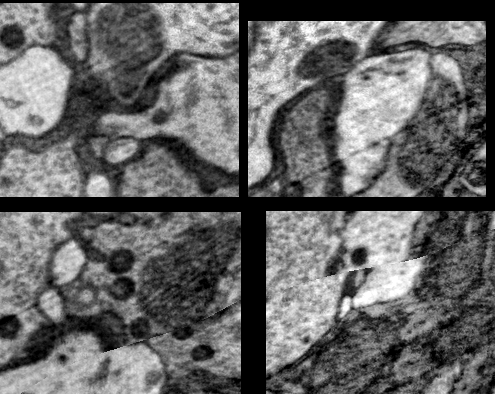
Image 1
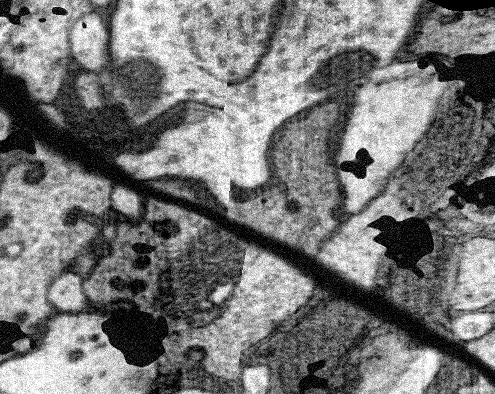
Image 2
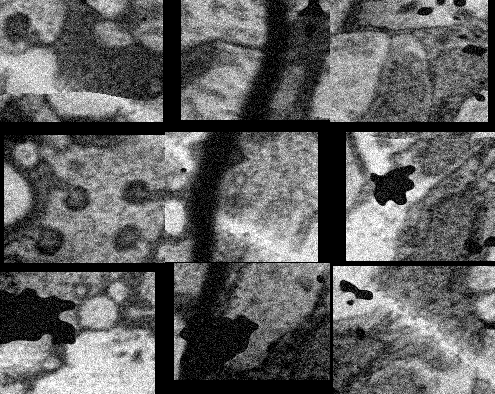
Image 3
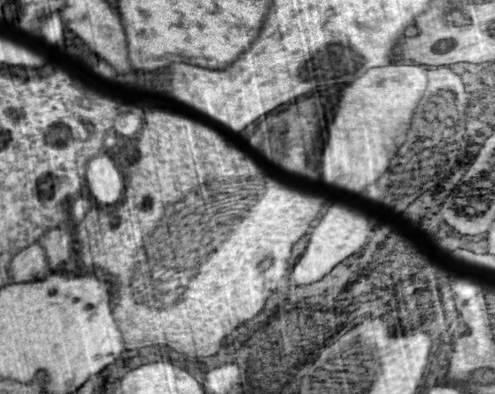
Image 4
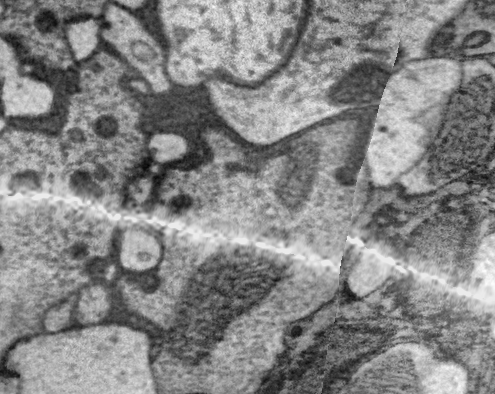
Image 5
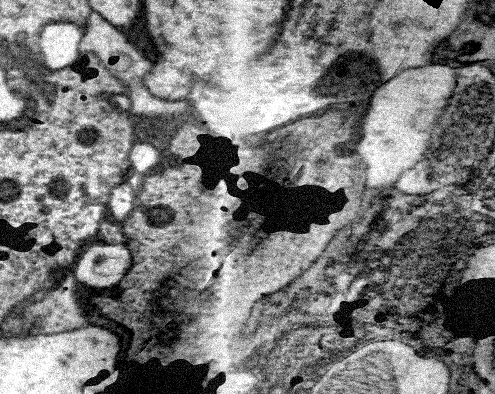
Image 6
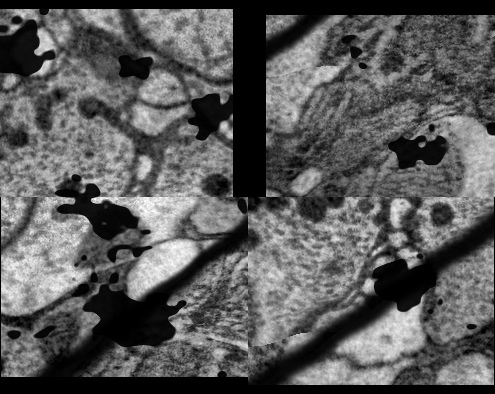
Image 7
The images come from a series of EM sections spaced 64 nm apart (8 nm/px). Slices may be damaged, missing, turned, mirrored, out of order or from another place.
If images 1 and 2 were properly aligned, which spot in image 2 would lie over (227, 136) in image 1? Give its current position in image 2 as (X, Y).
(235, 161)

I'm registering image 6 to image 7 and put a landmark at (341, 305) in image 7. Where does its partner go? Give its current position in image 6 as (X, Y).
(46, 290)

